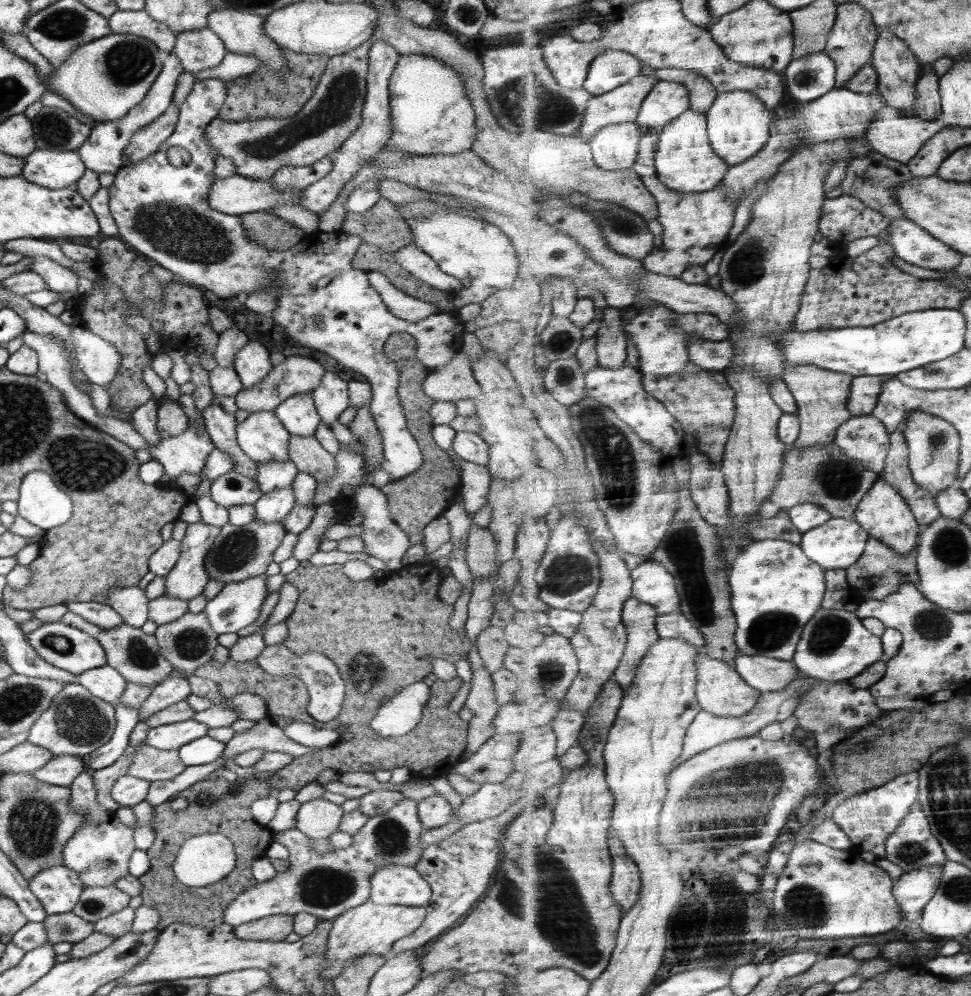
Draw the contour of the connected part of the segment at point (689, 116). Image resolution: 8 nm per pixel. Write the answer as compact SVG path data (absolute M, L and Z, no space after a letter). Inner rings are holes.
M690 109L660 133L657 169L661 181L671 189L683 193L708 192L716 189L729 174L731 164L715 150L709 138L709 116Z

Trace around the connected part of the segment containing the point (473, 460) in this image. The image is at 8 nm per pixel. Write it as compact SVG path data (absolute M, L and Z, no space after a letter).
M456 432L452 449L467 466L487 466L489 463L489 446L474 432Z

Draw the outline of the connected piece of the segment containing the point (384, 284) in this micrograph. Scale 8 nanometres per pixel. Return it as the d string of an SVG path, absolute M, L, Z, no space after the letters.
M368 271L366 276L374 290L382 297L387 309L399 319L418 322L426 316L440 312L435 304L408 296L405 292L398 290L381 272Z

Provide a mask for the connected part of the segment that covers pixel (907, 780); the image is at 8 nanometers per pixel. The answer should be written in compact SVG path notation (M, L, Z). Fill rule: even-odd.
M921 772L900 775L888 784L867 791L864 797L845 799L836 809L834 821L852 838L854 848L871 852L878 857L886 855L886 842L921 796Z

